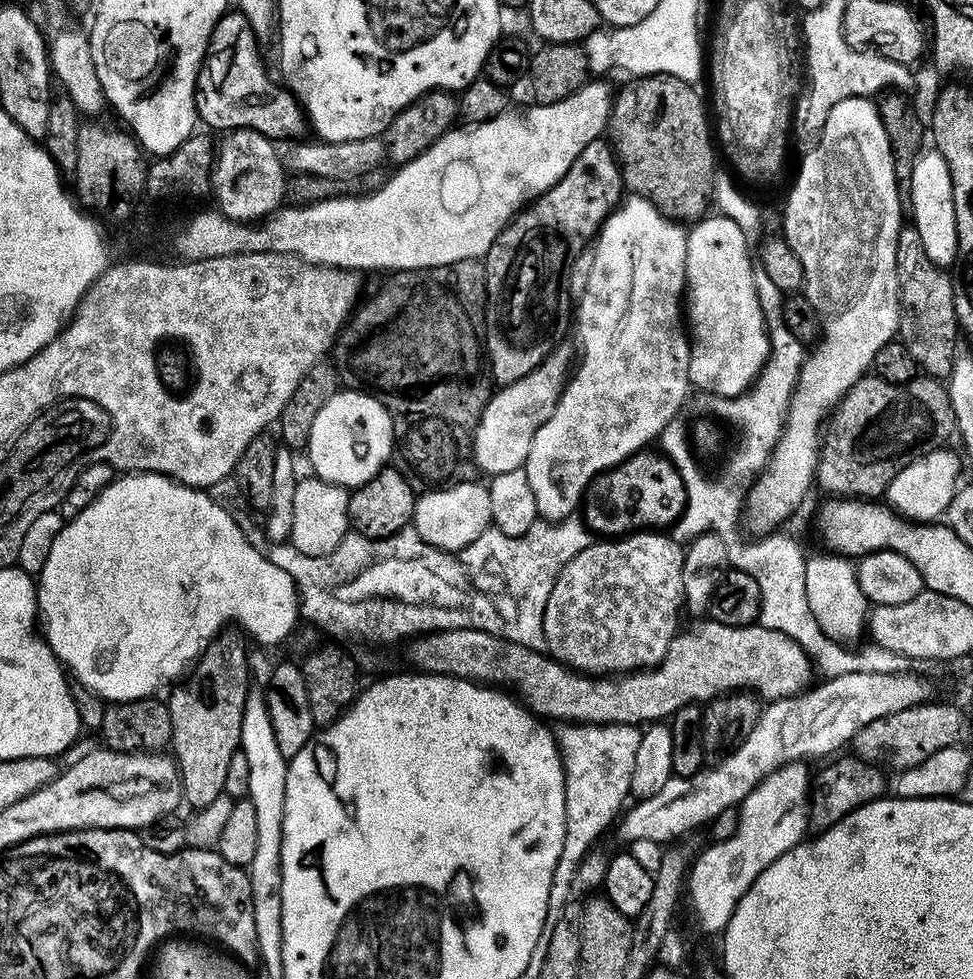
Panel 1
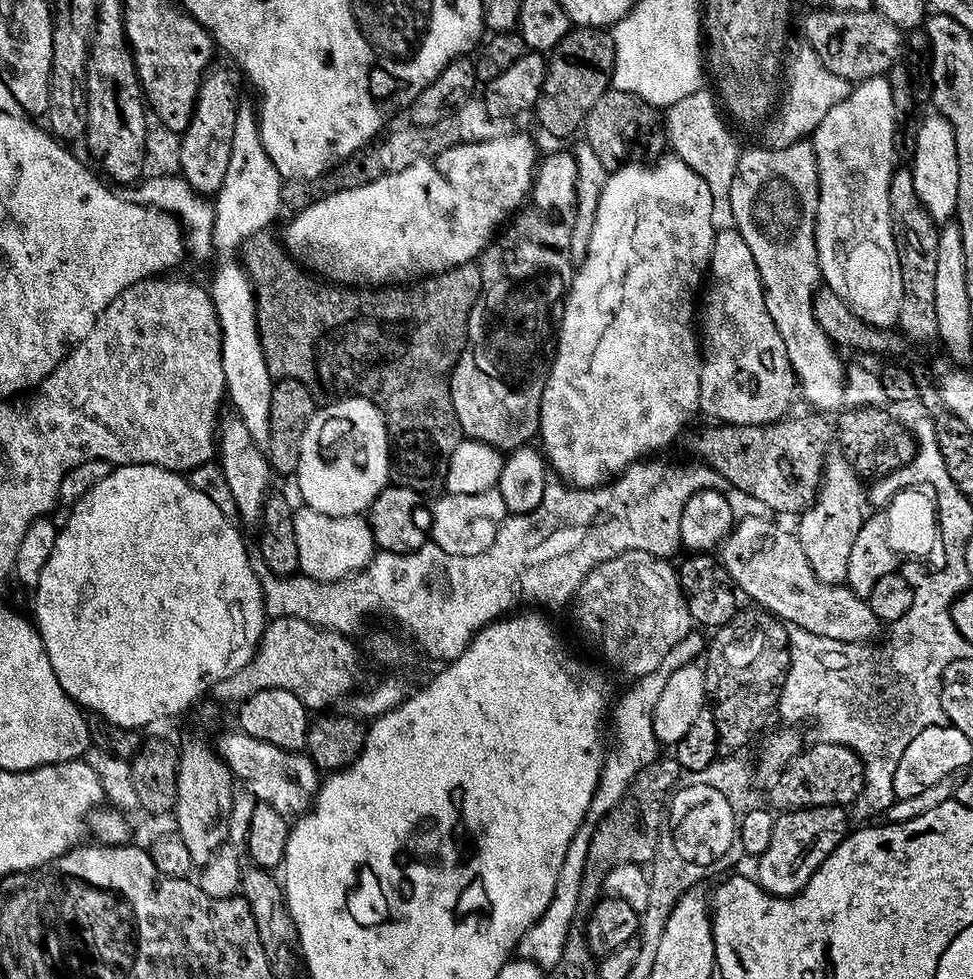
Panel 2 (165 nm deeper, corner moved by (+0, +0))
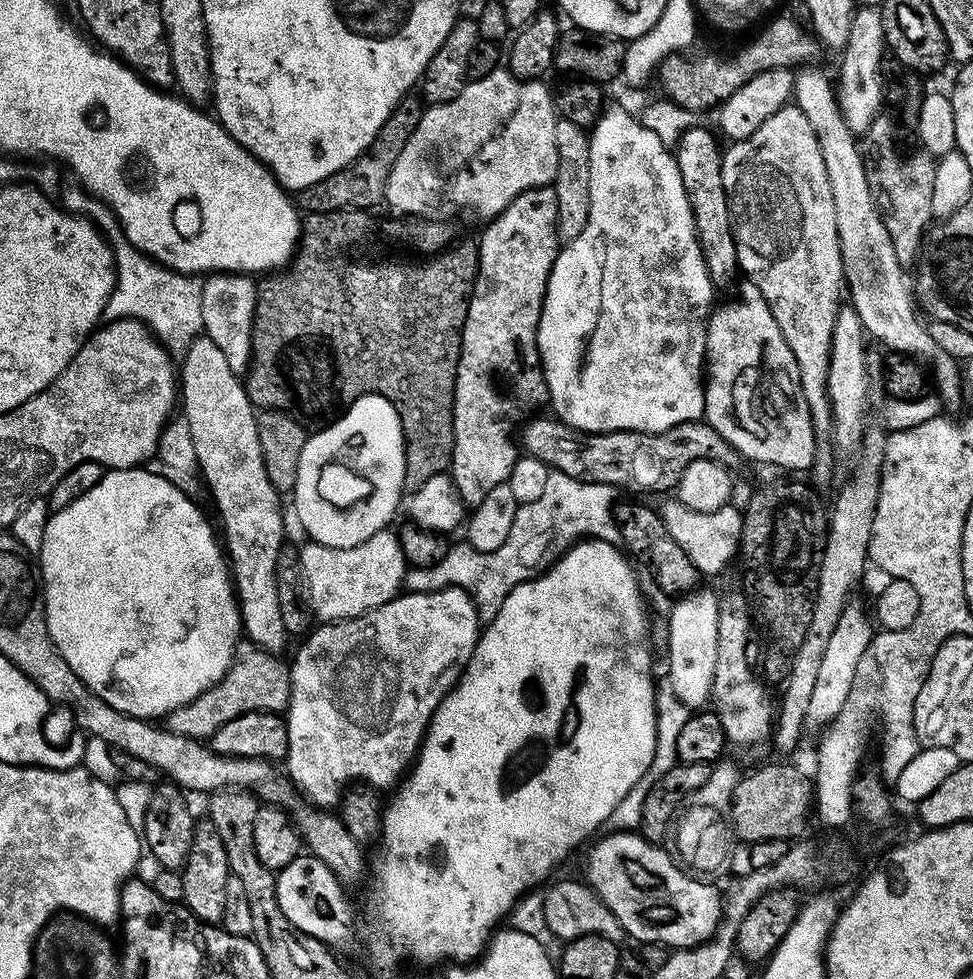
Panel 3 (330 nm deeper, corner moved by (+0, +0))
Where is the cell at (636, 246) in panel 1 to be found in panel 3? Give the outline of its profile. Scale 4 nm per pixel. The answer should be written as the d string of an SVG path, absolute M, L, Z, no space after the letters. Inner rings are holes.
M612 104L603 109L590 129L590 198L586 205L588 221L585 229L574 238L572 244L563 245L556 253L556 261L550 270L550 278L544 295L540 325L536 341L540 351L540 363L544 366L544 381L548 383L547 399L552 400L555 419L579 432L665 432L679 424L700 420L704 415L704 385L706 383L706 353L708 350L708 318L713 311L712 279L698 242L692 207L682 182L682 174L676 165L676 157L661 133L646 130L635 115Z

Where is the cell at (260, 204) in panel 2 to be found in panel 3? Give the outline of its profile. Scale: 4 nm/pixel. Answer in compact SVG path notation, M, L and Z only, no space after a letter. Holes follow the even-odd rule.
M212 274L203 281L202 322L203 331L226 354L230 370L238 374L248 371L252 363L252 323L256 313L258 284L248 274Z

